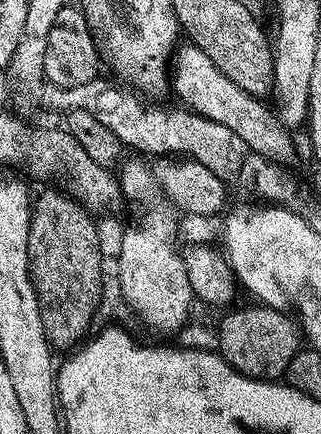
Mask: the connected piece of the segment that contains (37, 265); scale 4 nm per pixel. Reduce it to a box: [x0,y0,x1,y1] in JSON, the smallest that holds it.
[28,190,104,351]

